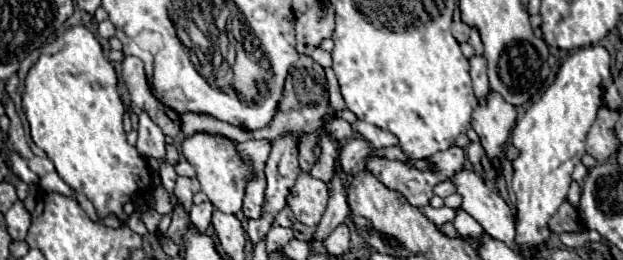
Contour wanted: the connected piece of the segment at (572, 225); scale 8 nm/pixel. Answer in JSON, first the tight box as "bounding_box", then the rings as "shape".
{"bounding_box":[550,202,584,234],"shape":[[[564,202],[560,206],[560,210],[554,214],[554,218],[550,220],[550,230],[554,234],[560,234],[560,232],[578,232],[584,228],[584,222],[578,214],[576,208],[572,208],[568,202]]]}

